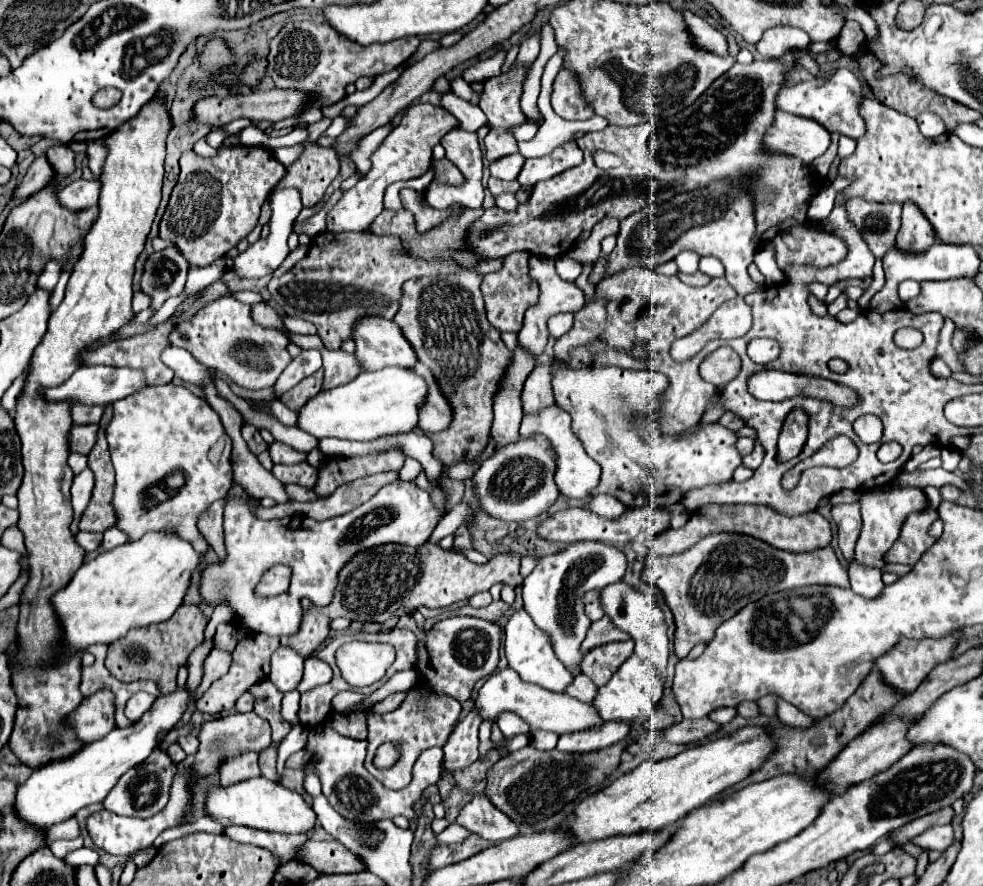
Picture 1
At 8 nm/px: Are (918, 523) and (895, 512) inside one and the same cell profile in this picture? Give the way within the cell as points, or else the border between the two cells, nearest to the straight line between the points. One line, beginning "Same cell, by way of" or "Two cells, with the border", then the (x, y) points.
Two cells, with the border (887, 563), (885, 559), (886, 554), (900, 537), (902, 526), (905, 524), (908, 516), (913, 513), (923, 512), (928, 507)

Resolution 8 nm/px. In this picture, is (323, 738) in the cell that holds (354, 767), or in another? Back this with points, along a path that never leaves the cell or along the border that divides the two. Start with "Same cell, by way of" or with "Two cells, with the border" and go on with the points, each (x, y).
Same cell, by way of (337, 757)

